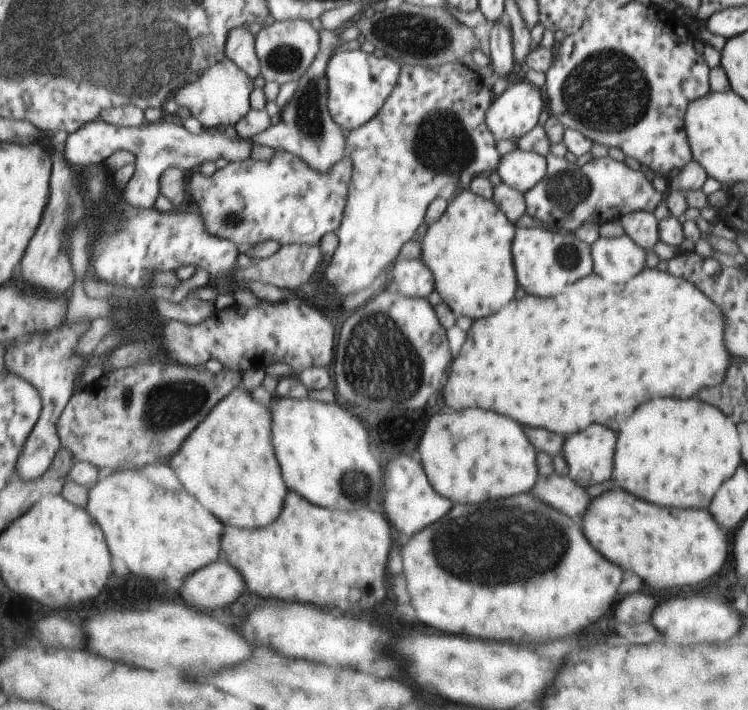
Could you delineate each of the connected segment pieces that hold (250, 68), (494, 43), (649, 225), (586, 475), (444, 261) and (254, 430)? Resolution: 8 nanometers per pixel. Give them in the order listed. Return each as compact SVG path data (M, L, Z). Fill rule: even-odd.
M237 27L229 34L226 43L226 56L233 59L235 64L245 70L253 79L261 74L255 33L255 28Z
M495 20L488 36L488 64L491 64L493 73L499 74L499 78L512 79L513 53L511 44L511 32L501 20Z
M635 211L619 218L623 234L633 239L642 249L651 250L660 240L659 222L650 212Z
M593 426L589 432L577 436L565 436L561 444L561 456L567 464L567 478L581 486L591 486L609 480L613 468L615 434L609 428Z
M469 189L458 192L448 201L445 212L439 220L431 222L420 236L420 258L433 274L433 291L441 296L441 302L451 310L455 318L467 316L472 321L485 318L501 306L513 300L517 288L516 272L513 270L512 241L516 236L516 227L512 221L493 204L492 200L483 200Z
M241 386L221 400L211 414L201 422L201 428L197 426L195 430L187 438L189 444L185 440L185 448L181 448L167 461L173 472L181 476L185 488L193 492L193 496L203 508L215 512L219 520L225 520L225 524L233 524L237 528L245 529L265 528L273 524L285 508L285 498L289 495L289 488L285 484L273 446L271 409L257 402L251 393Z

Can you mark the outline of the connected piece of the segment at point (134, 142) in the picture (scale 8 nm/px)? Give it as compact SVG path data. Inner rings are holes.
M163 116L160 120L146 122L133 128L115 126L115 124L109 124L105 120L96 119L85 124L85 126L81 126L74 133L70 133L64 152L67 162L80 169L104 164L110 156L115 155L120 150L131 152L135 156L136 163L135 184L133 184L132 179L132 185L128 188L127 194L125 194L125 200L127 200L127 203L137 206L137 208L153 208L155 200L159 198L159 180L161 180L163 172L168 168L180 168L190 173L198 170L203 162L215 161L219 160L219 158L224 158L226 161L249 160L251 154L253 154L253 143L251 139L244 139L241 136L240 138L229 138L227 134L223 136L222 131L205 130L203 134L191 134L185 128L183 121L173 117Z

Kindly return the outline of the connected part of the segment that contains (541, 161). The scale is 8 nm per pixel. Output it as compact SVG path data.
M515 149L504 154L496 172L505 186L525 193L546 175L545 158L537 156L537 153Z

